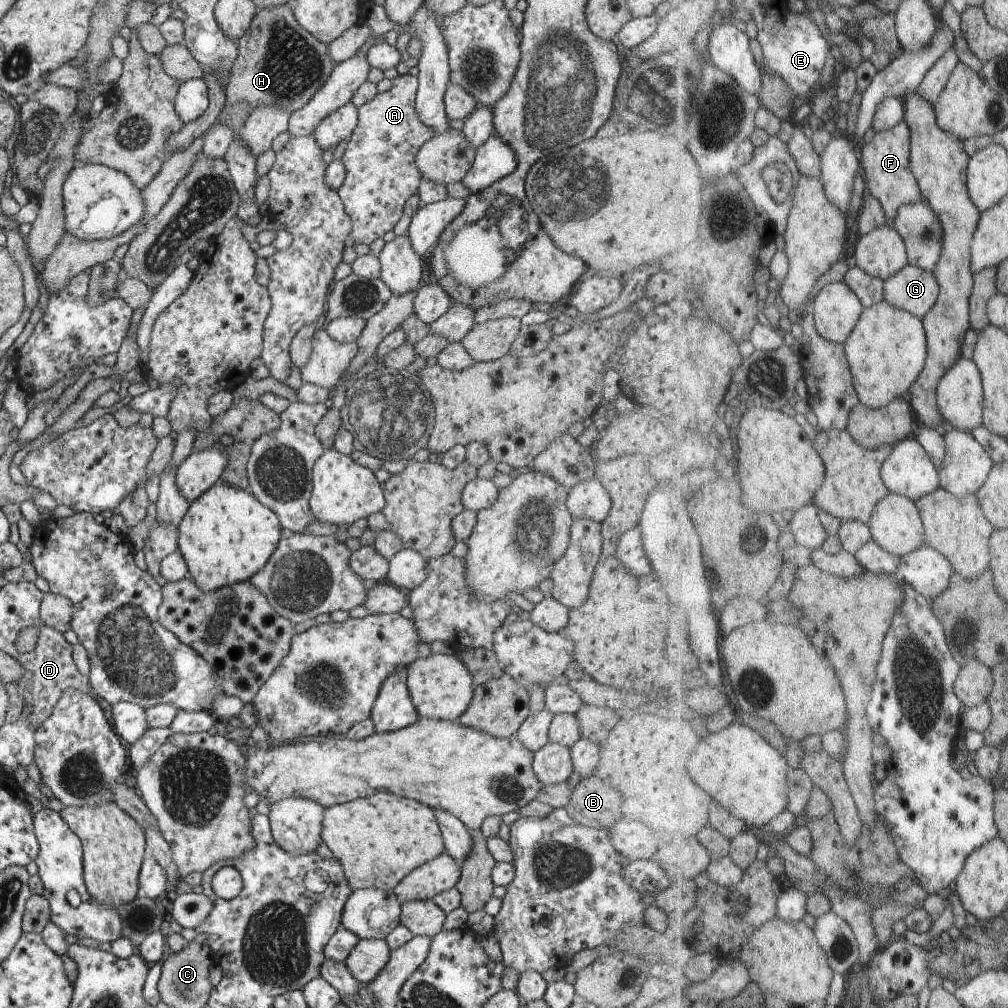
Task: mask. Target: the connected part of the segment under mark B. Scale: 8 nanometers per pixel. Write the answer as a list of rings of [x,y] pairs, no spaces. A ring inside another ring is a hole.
[[[595,776],[582,779],[565,807],[578,824],[593,829],[610,829],[620,819],[619,796],[609,784]]]

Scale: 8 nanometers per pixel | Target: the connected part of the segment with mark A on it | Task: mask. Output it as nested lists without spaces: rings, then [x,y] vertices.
[[[408,74],[398,75],[393,79],[389,90],[386,92],[380,90],[370,102],[364,103],[357,109],[358,122],[341,158],[345,166],[345,179],[337,190],[345,206],[346,214],[351,220],[349,235],[355,245],[370,245],[377,238],[383,238],[389,230],[394,230],[403,217],[402,211],[406,200],[418,192],[422,176],[416,166],[415,156],[420,147],[435,135],[433,130],[427,127],[417,115],[415,98],[418,85],[417,77]]]

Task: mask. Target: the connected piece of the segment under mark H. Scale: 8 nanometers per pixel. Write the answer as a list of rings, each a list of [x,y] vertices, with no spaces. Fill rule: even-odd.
[[[287,5],[261,10],[252,19],[248,32],[238,40],[239,51],[229,72],[229,81],[225,88],[225,106],[218,116],[216,124],[230,126],[232,122],[230,108],[236,103],[245,103],[252,112],[259,106],[273,106],[292,114],[304,108],[311,96],[327,81],[333,71],[334,62],[327,52],[327,44],[312,36],[308,30],[298,24]]]

